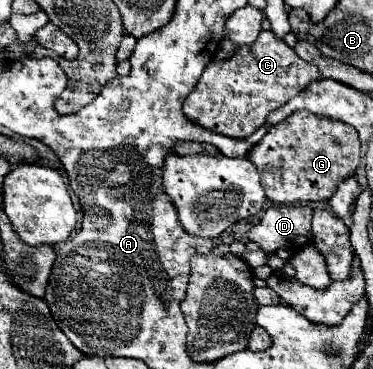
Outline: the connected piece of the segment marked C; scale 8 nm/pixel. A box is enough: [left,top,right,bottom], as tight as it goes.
[184,31,322,139]

